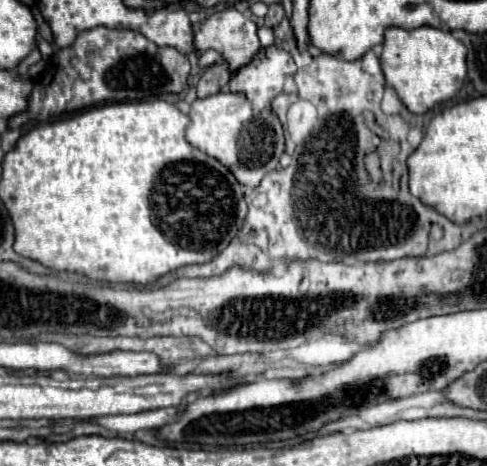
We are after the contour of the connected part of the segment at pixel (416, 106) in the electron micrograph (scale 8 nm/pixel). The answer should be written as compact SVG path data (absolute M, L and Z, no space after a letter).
M420 26L416 30L388 28L380 64L386 76L386 84L398 92L404 106L414 114L424 114L434 104L454 98L462 88L462 82L468 74L466 54L466 46L456 40L450 31L432 26Z

